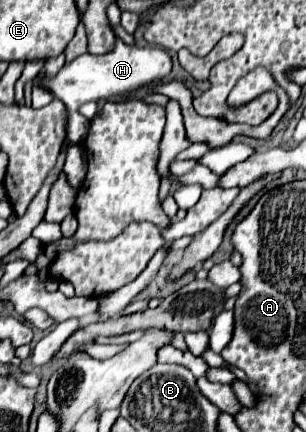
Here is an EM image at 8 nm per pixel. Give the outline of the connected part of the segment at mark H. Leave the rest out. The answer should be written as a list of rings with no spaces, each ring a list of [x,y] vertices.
[[[115,38],[115,46],[111,52],[95,56],[85,52],[83,56],[75,58],[73,62],[65,64],[61,72],[51,78],[43,76],[43,84],[67,106],[67,138],[72,144],[79,144],[86,138],[89,130],[89,120],[80,114],[79,109],[85,102],[99,102],[113,96],[123,96],[137,92],[141,88],[147,88],[155,80],[161,80],[171,74],[173,62],[167,50],[163,48],[139,48],[139,46],[127,46],[121,38]]]

